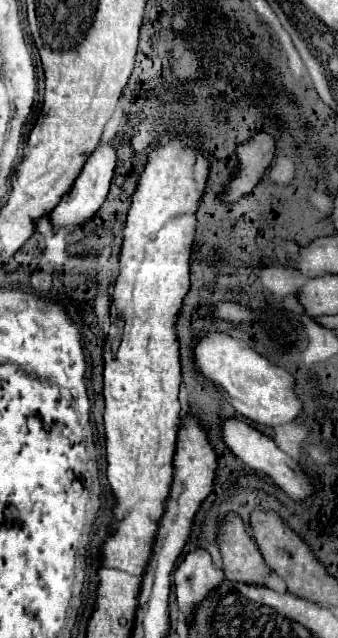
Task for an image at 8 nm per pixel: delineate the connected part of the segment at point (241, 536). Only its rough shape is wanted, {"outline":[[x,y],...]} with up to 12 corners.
{"outline":[[230,514],[218,544],[226,578],[264,586],[270,574],[242,520]]}

